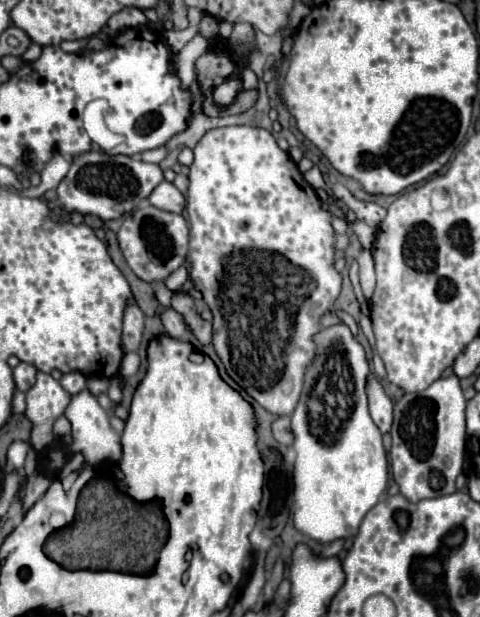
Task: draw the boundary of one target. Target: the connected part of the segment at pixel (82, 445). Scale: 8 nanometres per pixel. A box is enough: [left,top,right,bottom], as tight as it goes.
[41,390,121,470]

